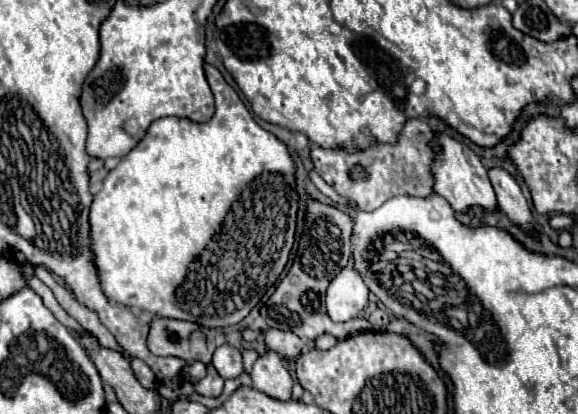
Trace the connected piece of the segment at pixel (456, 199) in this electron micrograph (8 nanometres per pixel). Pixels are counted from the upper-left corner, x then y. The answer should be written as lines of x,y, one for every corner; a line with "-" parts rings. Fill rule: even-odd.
436,135
436,139
430,145
438,153
438,161
432,167
434,177
436,177
434,191
440,197
444,197
456,213
468,213
474,205
478,205
480,209
484,209
488,213
496,213
498,211
498,201
496,201
494,187
490,183
488,171
484,169
480,159
472,153
472,149
468,149
466,145
454,141
446,135

